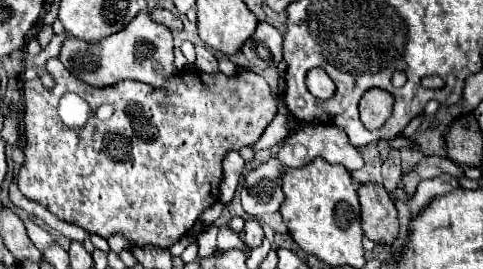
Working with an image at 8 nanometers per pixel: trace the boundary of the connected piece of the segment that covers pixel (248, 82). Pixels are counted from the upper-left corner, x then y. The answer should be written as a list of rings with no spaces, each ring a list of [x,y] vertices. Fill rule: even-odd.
[[[53,57],[45,63],[45,69],[47,73],[53,77],[55,85],[53,89],[45,89],[41,85],[39,79],[33,79],[33,81],[25,81],[23,85],[23,97],[25,97],[25,109],[23,109],[23,123],[25,123],[25,137],[27,137],[27,145],[25,145],[25,161],[23,161],[23,167],[17,175],[17,185],[19,185],[19,191],[29,197],[31,201],[37,201],[39,205],[43,205],[45,209],[49,209],[53,215],[57,215],[59,219],[63,221],[69,221],[69,223],[75,223],[79,227],[83,227],[85,231],[89,233],[97,233],[101,237],[109,237],[113,233],[119,233],[123,235],[127,241],[135,243],[135,245],[155,245],[155,247],[161,247],[161,249],[169,249],[173,243],[177,243],[177,239],[189,235],[189,231],[193,229],[195,221],[201,217],[201,213],[215,205],[219,201],[219,183],[221,183],[221,161],[225,157],[225,151],[231,151],[231,149],[243,149],[247,145],[253,145],[261,133],[265,131],[265,127],[273,121],[273,117],[277,115],[277,97],[271,95],[269,91],[269,85],[263,77],[259,77],[257,73],[253,71],[243,71],[243,73],[237,73],[233,77],[227,77],[223,73],[217,73],[217,75],[207,75],[199,69],[191,69],[191,71],[185,71],[175,75],[169,85],[159,91],[159,89],[153,89],[149,87],[147,83],[141,83],[141,81],[119,81],[111,87],[103,87],[103,89],[97,89],[97,87],[91,87],[79,79],[75,79],[65,67],[63,63]],[[63,93],[77,93],[81,95],[89,107],[91,107],[91,117],[89,121],[83,125],[83,129],[75,131],[75,129],[69,129],[61,123],[59,115],[57,115],[57,105],[59,105],[59,99]]]

